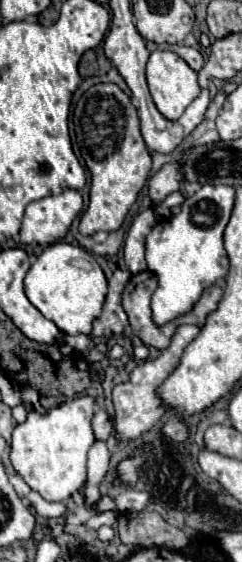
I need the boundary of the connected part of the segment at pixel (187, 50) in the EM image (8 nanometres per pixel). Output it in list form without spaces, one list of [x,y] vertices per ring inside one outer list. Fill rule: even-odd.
[[[146,42],[146,46],[150,51],[154,51],[157,49],[177,51],[185,61],[187,61],[187,65],[193,69],[193,71],[199,71],[201,67],[203,67],[203,57],[201,57],[201,53],[197,51],[197,49],[193,49],[193,47],[187,47],[187,45],[177,45],[177,44],[156,44],[153,42]]]

